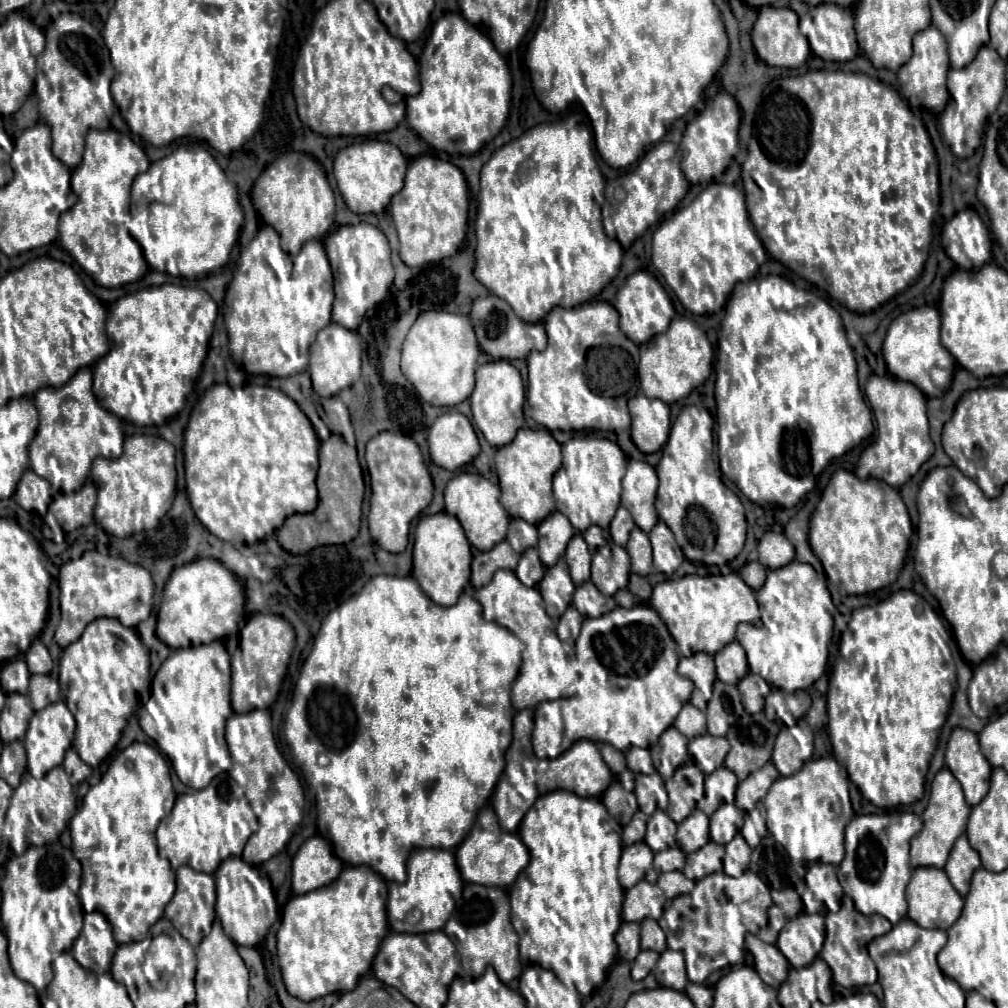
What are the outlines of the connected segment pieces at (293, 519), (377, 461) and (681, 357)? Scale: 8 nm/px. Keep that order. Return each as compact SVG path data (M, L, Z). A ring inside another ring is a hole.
M335 433L319 447L319 485L327 487L331 483L333 483L333 501L331 497L321 497L319 507L313 513L295 513L287 517L283 527L277 531L281 547L287 549L289 553L307 553L309 549L319 545L349 543L359 533L361 505L365 495L363 471L357 459L357 449L347 445L343 437Z
M383 431L367 443L367 469L371 479L371 537L389 553L405 551L409 543L411 521L431 503L433 481L423 463L421 451L410 436L401 432Z
M677 316L669 329L661 335L649 339L649 343L641 345L641 361L639 361L639 381L641 389L651 399L661 399L663 403L675 403L685 399L695 387L705 383L711 375L713 347L703 330L691 319Z

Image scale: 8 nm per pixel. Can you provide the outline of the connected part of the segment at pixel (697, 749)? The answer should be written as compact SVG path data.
M707 733L689 741L689 755L705 775L721 767L727 753L729 753L729 743L725 737L715 737Z

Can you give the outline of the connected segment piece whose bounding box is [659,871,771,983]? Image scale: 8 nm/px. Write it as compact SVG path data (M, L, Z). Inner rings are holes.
M745 871L745 875L741 875L739 879L729 877L725 873L713 873L707 875L705 879L699 879L695 883L695 889L685 897L679 895L675 897L663 911L659 923L661 929L667 935L667 947L681 951L685 955L685 963L687 963L687 977L695 983L703 983L711 971L727 965L727 963L737 963L741 959L741 953L729 953L729 947L721 947L721 939L725 939L725 931L737 931L737 915L741 915L741 903L745 903L745 899L749 899L749 903L753 903L753 895L757 895L757 899L761 899L761 911L767 911L771 907L769 899L771 899L771 888L764 879L756 873Z

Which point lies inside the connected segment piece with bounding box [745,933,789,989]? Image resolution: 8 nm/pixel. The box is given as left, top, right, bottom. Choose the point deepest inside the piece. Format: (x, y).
(772, 967)

